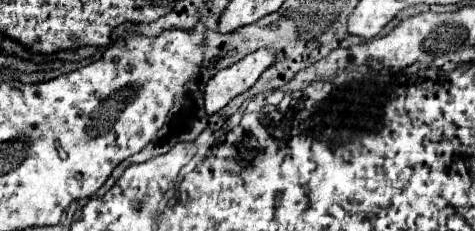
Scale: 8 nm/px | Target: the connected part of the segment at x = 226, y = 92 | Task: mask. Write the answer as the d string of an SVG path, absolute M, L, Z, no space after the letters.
M260 49L254 51L252 55L246 55L232 67L218 71L206 83L206 91L204 91L206 113L208 115L218 113L236 95L248 91L258 81L258 77L272 65L272 61L274 61L274 53L268 49Z

